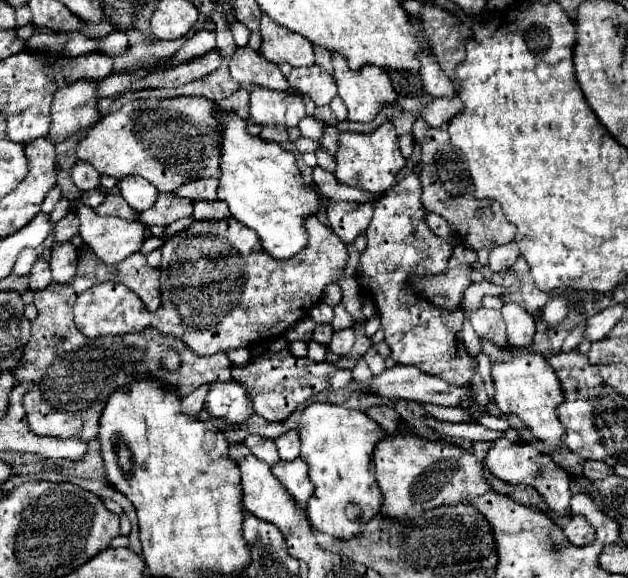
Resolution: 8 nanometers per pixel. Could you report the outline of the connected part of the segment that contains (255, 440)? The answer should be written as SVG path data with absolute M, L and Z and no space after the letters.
M252 434L244 440L244 444L250 448L250 452L260 458L262 462L266 462L268 466L274 466L274 462L280 460L278 452L276 452L276 444L274 440L270 438L264 438L264 436L258 436L258 434Z

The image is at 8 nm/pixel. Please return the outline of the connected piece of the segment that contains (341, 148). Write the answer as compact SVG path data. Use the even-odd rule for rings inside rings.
M386 120L380 128L370 134L358 132L338 132L338 150L336 150L336 178L342 184L358 186L372 194L386 192L396 180L398 170L404 166L404 156L398 150L398 136L390 120Z

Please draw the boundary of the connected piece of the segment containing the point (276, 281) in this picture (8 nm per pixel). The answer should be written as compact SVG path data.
M314 214L306 216L304 228L308 234L308 246L288 260L278 260L262 248L256 232L240 224L236 218L194 220L192 226L176 232L162 246L162 304L152 314L152 328L160 334L180 338L200 356L212 356L234 348L252 348L260 342L282 336L290 326L310 314L312 304L320 302L326 286L334 284L344 274L348 262L346 246L330 228L322 226Z

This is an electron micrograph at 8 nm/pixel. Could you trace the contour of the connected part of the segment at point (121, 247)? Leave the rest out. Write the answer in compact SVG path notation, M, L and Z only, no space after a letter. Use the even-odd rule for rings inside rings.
M78 206L76 214L82 222L82 240L106 264L118 264L126 256L140 252L146 226L116 216L98 216L88 206Z

